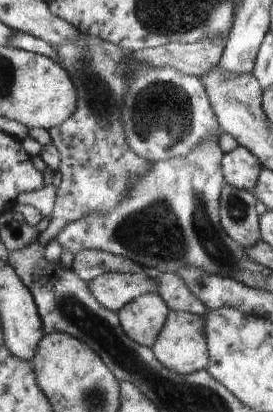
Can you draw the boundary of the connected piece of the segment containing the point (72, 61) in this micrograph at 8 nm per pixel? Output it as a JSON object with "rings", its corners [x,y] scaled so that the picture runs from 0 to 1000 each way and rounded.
{"rings":[[[297,80],[271,100],[231,95],[201,112],[220,126],[212,150],[260,182],[286,240],[264,284],[179,316],[190,345],[227,379],[212,408],[227,437],[205,459],[205,498],[179,553],[139,573],[161,600],[256,539],[293,536],[341,517],[414,512],[498,449],[502,434],[527,430],[564,403],[549,388],[495,374],[469,352],[447,294],[443,262],[469,231],[476,192],[505,163],[619,163],[736,187],[806,155],[824,107],[828,90],[802,100],[747,95],[703,109],[619,104],[564,119],[484,124],[348,85]]]}

